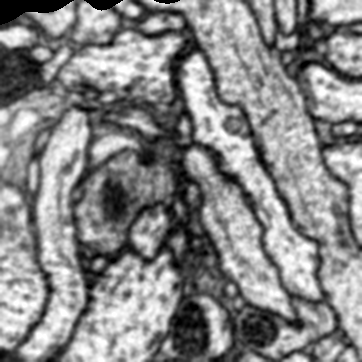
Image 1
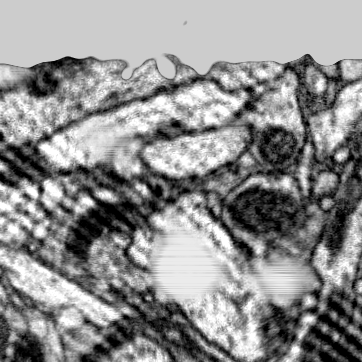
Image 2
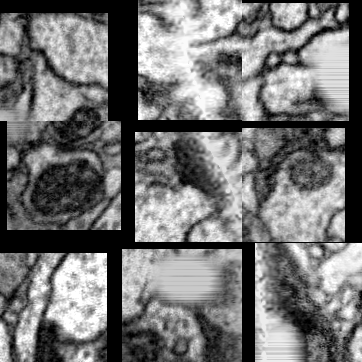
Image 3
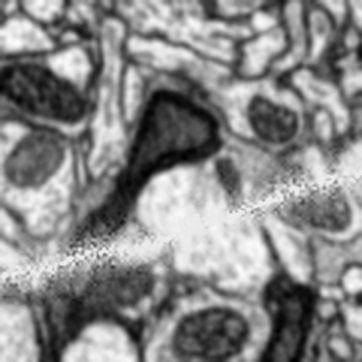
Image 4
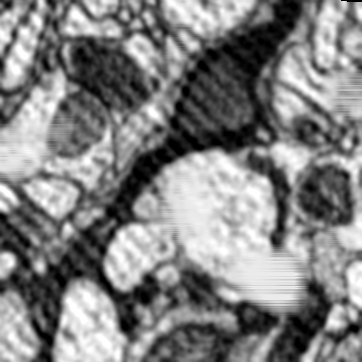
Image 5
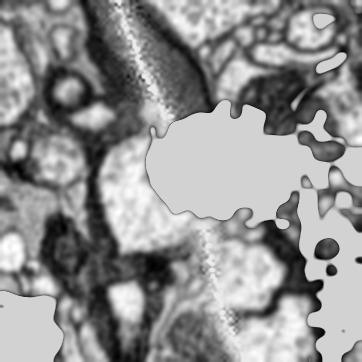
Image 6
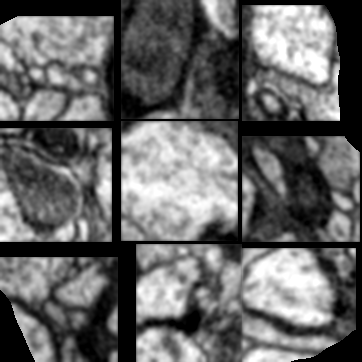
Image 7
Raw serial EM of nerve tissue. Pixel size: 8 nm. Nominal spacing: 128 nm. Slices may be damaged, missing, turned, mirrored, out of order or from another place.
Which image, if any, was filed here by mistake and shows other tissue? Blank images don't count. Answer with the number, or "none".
none

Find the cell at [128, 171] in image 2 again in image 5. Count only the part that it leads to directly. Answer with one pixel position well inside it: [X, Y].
[174, 55]

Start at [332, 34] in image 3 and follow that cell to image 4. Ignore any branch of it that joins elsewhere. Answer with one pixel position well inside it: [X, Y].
[19, 34]

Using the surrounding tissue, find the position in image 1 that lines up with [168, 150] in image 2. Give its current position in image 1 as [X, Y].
[228, 219]

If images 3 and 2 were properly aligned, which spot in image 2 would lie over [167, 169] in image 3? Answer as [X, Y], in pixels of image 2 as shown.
[179, 163]

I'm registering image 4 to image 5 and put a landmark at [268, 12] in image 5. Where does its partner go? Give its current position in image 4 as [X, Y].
[223, 12]

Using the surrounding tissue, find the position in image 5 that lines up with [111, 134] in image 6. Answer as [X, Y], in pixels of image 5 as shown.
[277, 163]

